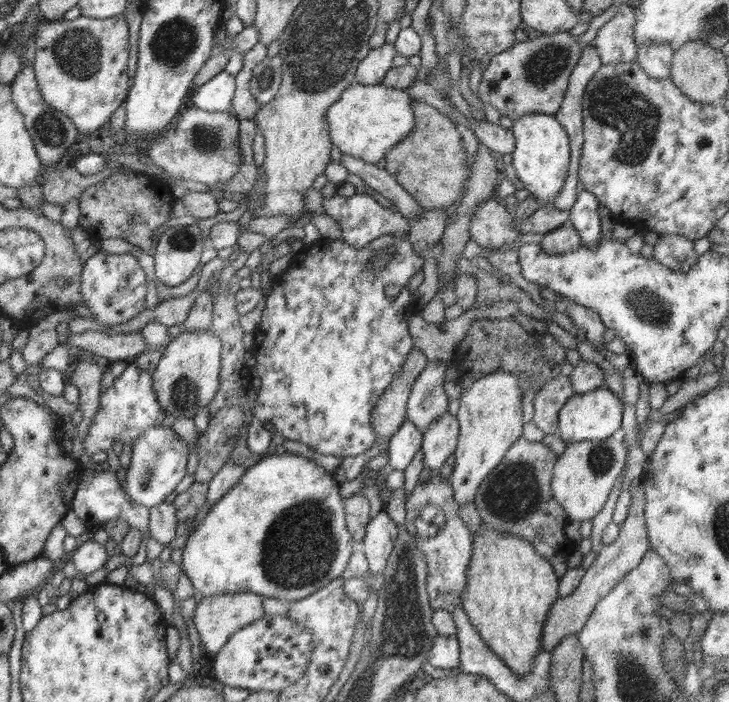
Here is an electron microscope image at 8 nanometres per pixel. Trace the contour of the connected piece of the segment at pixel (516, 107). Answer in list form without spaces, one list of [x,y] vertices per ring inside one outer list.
[[[571,31],[558,32],[554,34],[531,34],[526,41],[516,42],[512,45],[510,50],[505,52],[500,52],[494,57],[490,62],[486,62],[484,66],[484,70],[482,72],[482,80],[479,84],[478,97],[482,102],[486,102],[486,104],[490,104],[490,106],[494,106],[499,115],[507,116],[507,118],[511,120],[518,120],[518,118],[522,118],[522,116],[526,116],[526,114],[546,114],[546,115],[554,115],[560,109],[562,102],[564,101],[564,96],[568,90],[569,78],[574,72],[574,68],[578,62],[580,62],[580,57],[582,56],[584,46],[577,41],[577,36],[575,36]]]

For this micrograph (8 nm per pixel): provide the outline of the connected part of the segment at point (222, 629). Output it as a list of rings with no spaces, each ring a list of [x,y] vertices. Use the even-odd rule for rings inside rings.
[[[247,592],[197,598],[196,610],[192,618],[202,648],[206,649],[210,657],[214,656],[237,630],[254,623],[255,620],[262,619],[262,615],[265,614],[262,607],[263,599],[258,593]]]

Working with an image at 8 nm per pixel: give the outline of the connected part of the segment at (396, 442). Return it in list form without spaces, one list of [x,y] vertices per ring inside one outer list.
[[[405,420],[387,442],[388,468],[404,471],[412,462],[416,452],[421,450],[423,433],[412,422]]]

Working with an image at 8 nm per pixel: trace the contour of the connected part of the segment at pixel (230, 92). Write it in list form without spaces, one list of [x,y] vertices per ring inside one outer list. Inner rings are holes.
[[[224,70],[196,90],[190,105],[206,112],[226,112],[230,110],[234,94],[235,75]]]

